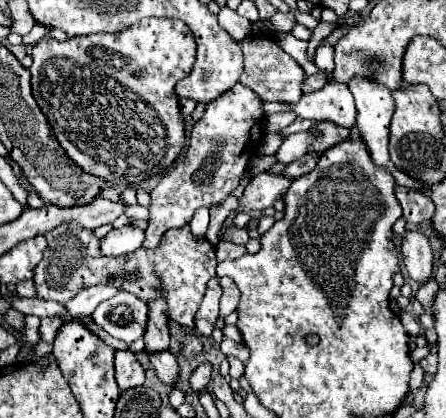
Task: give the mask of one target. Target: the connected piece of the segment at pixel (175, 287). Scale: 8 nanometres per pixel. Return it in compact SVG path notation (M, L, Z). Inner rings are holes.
M63 224L55 228L55 232L47 232L45 238L47 250L43 260L37 264L33 278L39 298L65 304L85 286L113 282L117 288L127 290L143 300L155 298L155 288L163 286L169 304L169 318L185 328L193 328L195 312L203 300L207 280L215 276L217 266L215 248L207 240L195 238L189 230L189 224L181 228L169 228L155 250L139 248L121 258L99 256L99 238L93 232L79 228L79 224Z

